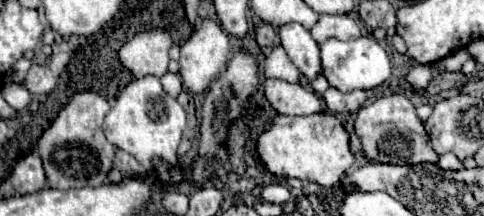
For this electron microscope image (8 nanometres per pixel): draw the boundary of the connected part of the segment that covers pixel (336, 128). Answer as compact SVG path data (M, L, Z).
M316 113L304 117L286 115L276 117L270 129L258 137L258 153L272 175L296 177L300 181L316 183L328 191L354 189L352 185L344 183L348 169L356 161L350 151L350 135L342 127L338 117L332 113Z

